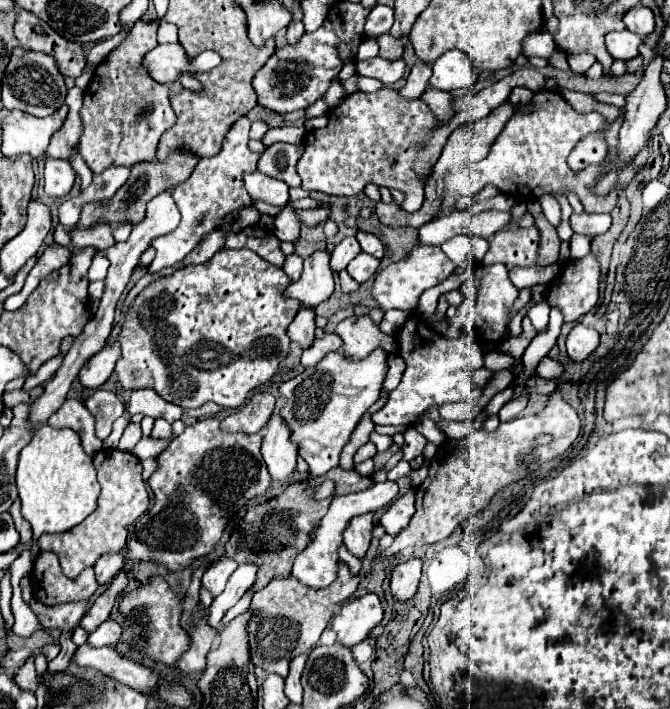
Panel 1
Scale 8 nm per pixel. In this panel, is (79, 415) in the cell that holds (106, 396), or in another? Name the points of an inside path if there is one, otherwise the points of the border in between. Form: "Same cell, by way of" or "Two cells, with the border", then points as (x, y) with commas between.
Two cells, with the border (83, 402), (86, 409), (94, 416), (96, 437), (103, 440)

